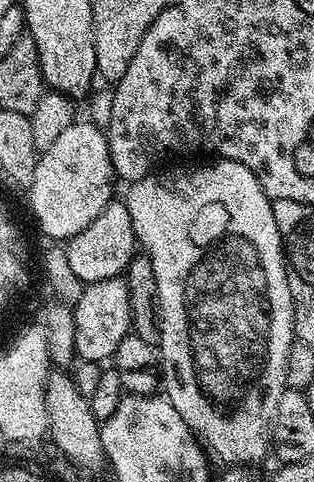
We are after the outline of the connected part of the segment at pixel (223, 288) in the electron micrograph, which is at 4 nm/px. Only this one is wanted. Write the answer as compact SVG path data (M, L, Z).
M235 160L213 161L215 164L202 164L199 168L186 168L183 172L162 172L151 174L133 181L129 185L130 193L124 196L128 214L132 214L134 238L144 247L155 271L158 287L158 316L162 328L160 345L160 380L164 385L166 399L176 406L176 414L184 418L190 431L211 453L215 452L226 466L245 466L249 460L262 460L271 451L272 437L270 425L274 418L274 407L280 394L286 391L286 367L290 347L294 345L294 303L290 293L290 283L286 277L288 271L282 251L282 235L278 233L272 200L264 194L260 182L244 166Z

